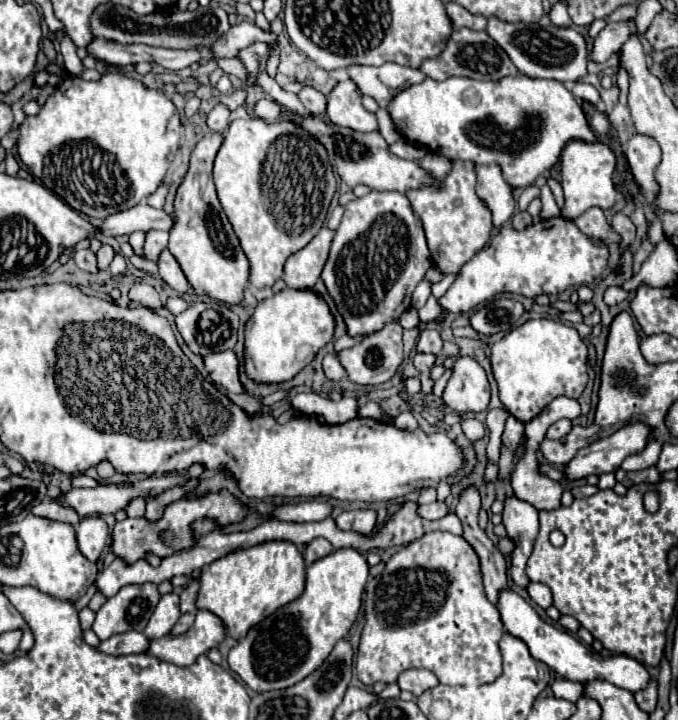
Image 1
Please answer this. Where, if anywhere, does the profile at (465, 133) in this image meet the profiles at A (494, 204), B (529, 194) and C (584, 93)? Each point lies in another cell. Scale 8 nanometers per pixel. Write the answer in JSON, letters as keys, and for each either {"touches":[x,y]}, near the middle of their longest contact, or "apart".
{"A":{"touches":[501,171]},"B":{"touches":[527,186]},"C":{"touches":[574,97]}}

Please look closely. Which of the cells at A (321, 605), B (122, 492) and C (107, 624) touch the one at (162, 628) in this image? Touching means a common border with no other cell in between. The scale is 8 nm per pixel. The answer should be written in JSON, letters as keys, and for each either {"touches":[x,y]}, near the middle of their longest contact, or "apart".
{"A":"apart","B":"apart","C":{"touches":[152,613]}}

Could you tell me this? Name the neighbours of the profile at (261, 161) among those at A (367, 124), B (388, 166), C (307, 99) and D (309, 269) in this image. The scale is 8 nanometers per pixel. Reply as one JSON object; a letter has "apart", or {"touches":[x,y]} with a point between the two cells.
{"A":"apart","B":{"touches":[309,133]},"C":"apart","D":{"touches":[299,249]}}

